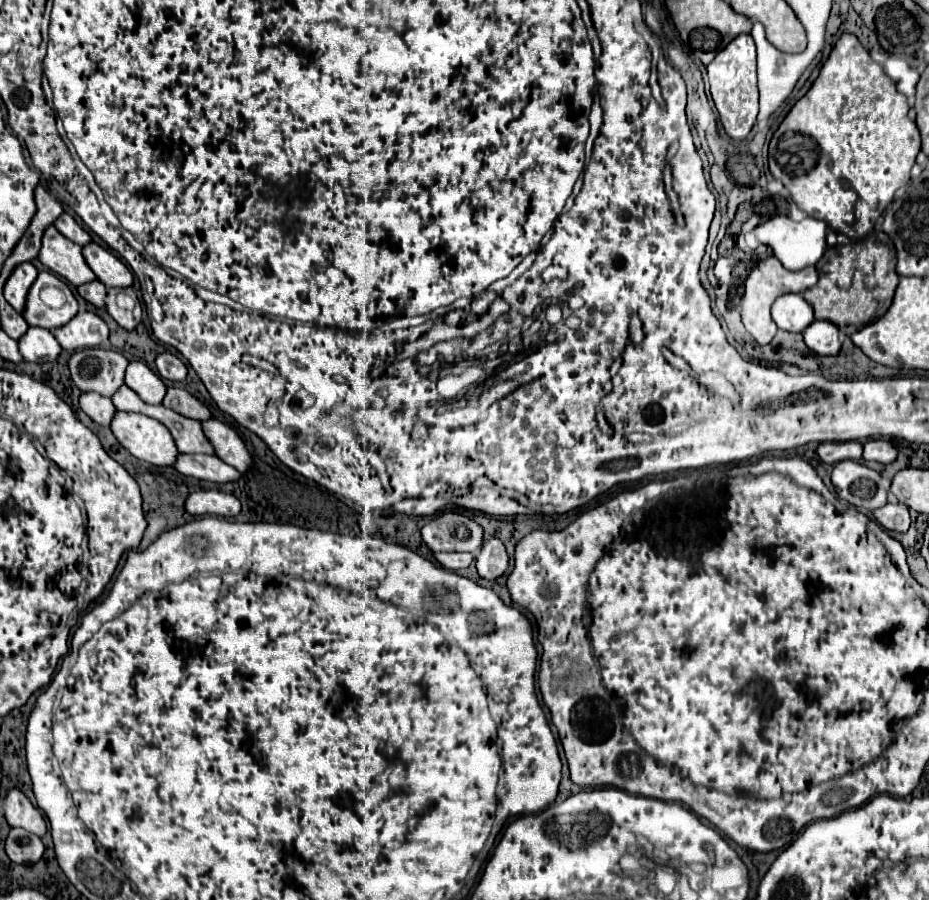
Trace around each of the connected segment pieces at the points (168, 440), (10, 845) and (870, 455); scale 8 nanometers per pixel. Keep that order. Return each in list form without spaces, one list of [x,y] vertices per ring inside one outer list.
[[[119,411],[113,417],[111,431],[117,441],[137,459],[151,465],[175,465],[177,445],[163,423],[141,413]]]
[[[11,829],[5,841],[5,851],[15,863],[37,863],[43,855],[43,843],[37,835],[25,829]]]
[[[869,439],[863,445],[863,459],[887,465],[887,463],[893,463],[897,459],[897,449],[887,439]]]

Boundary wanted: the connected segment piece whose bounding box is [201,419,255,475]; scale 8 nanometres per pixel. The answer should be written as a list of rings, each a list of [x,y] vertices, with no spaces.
[[[209,419],[201,425],[203,425],[203,431],[205,431],[207,439],[211,439],[213,447],[215,447],[215,455],[219,459],[233,465],[243,475],[255,465],[253,455],[249,453],[249,449],[241,441],[241,437],[231,427],[221,423],[219,419]]]

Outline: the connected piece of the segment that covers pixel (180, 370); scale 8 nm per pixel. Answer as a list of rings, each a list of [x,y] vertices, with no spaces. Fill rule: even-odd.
[[[161,353],[161,355],[155,359],[155,367],[157,367],[161,379],[165,379],[165,381],[181,383],[181,381],[185,381],[185,377],[187,377],[187,367],[185,367],[185,363],[183,363],[179,357],[171,355],[171,353]]]

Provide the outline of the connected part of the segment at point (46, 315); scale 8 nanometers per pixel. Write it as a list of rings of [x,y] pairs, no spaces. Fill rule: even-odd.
[[[41,271],[27,295],[23,317],[31,327],[55,331],[55,327],[69,323],[77,311],[77,299],[67,283],[49,271]]]

